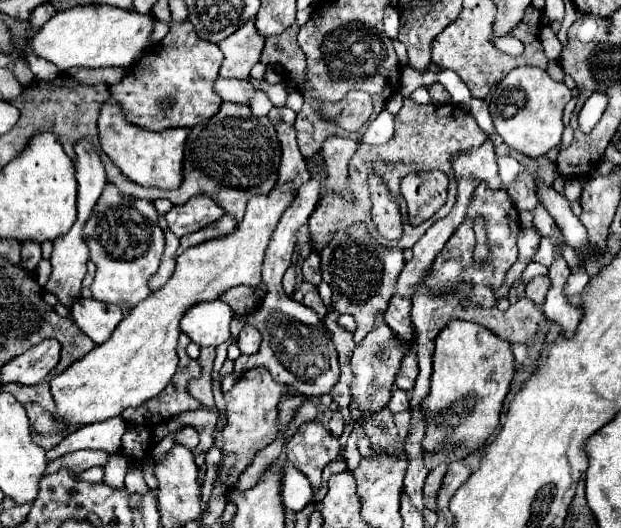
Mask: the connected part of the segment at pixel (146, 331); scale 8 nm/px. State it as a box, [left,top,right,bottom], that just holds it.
[49,185,295,431]

